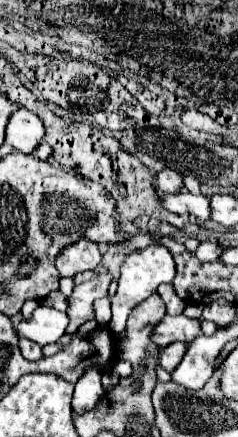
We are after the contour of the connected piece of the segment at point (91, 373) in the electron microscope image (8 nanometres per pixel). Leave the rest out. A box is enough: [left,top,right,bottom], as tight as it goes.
[72,366,104,414]

